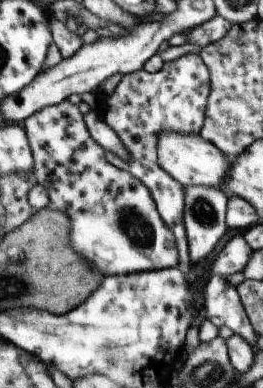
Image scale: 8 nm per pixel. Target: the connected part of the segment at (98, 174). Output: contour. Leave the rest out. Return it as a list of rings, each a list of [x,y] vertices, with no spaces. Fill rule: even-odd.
[[[66,99],[44,107],[24,120],[24,130],[32,149],[32,175],[47,189],[48,207],[64,211],[70,219],[69,245],[82,260],[104,277],[177,268],[175,238],[159,217],[149,190],[136,177],[106,160],[106,152],[90,136],[77,105]]]

